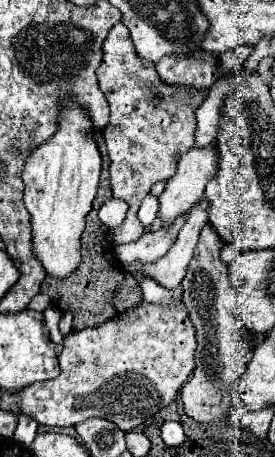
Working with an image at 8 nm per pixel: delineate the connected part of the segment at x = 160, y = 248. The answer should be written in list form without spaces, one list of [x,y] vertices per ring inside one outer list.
[[[187,210],[185,214],[181,214],[171,226],[161,228],[157,232],[149,232],[149,234],[143,234],[137,242],[131,242],[131,244],[121,244],[117,246],[117,258],[123,262],[123,264],[129,264],[133,260],[139,260],[139,262],[155,262],[155,258],[161,258],[163,254],[167,254],[167,250],[173,246],[181,226],[187,222],[187,214],[191,210]]]

